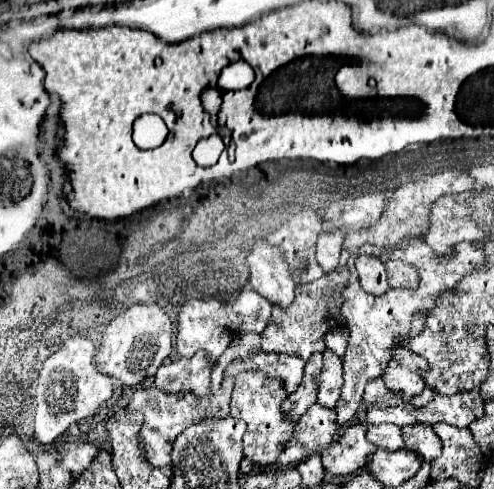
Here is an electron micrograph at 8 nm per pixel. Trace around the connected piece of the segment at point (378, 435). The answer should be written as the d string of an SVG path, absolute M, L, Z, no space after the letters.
M369 424L367 426L367 440L373 442L379 448L387 448L387 450L399 450L403 448L403 436L401 436L401 428L399 426L391 426L391 424Z

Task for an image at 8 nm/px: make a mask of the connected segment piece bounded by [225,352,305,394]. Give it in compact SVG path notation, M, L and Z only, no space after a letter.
M257 352L253 356L249 356L247 360L233 362L233 366L229 366L225 370L225 376L237 376L243 370L263 370L263 372L267 372L267 376L283 380L287 392L291 394L301 384L303 368L305 368L305 360L295 356L295 354L265 354L265 352Z

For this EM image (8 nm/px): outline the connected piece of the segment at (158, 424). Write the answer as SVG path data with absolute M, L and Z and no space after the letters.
M225 378L221 382L221 388L215 390L211 396L191 396L191 392L181 392L181 394L165 394L159 392L155 386L151 388L141 388L133 394L133 398L129 400L129 410L139 410L145 416L145 424L139 436L139 442L143 444L145 456L149 460L151 466L155 468L165 468L167 464L171 464L171 446L175 442L175 438L191 424L201 422L203 418L225 418L229 414L229 400L231 400L231 392L233 392L233 384L235 378Z

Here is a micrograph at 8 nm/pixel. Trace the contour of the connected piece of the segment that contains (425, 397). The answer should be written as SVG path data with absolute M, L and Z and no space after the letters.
M425 386L425 390L423 390L421 394L417 394L417 396L411 398L411 404L413 404L413 406L425 406L425 404L431 402L431 398L435 398L435 394L437 394L437 392L435 392L433 388Z

